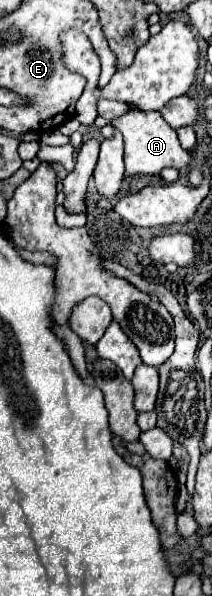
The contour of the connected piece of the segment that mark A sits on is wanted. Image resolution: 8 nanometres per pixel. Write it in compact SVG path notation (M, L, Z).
M129 109L125 115L111 119L111 125L121 131L125 139L125 174L124 180L130 181L133 175L159 175L163 167L175 167L183 169L191 163L191 153L187 153L177 139L177 133L173 127L167 125L167 121L157 111L139 111Z

